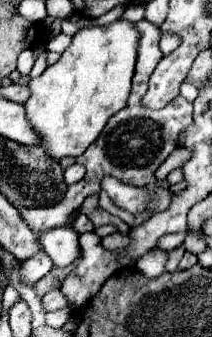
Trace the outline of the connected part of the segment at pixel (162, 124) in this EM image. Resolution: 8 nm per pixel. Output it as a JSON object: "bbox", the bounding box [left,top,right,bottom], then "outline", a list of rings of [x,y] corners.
{"bbox":[18,20,192,234],"outline":[[[140,20],[140,22],[136,22],[136,28],[140,32],[140,46],[138,46],[138,62],[136,62],[136,74],[132,78],[132,92],[130,92],[130,98],[128,98],[128,106],[122,108],[118,114],[114,114],[108,120],[108,124],[104,126],[102,134],[96,138],[96,142],[90,144],[86,148],[86,152],[76,158],[76,162],[86,168],[86,176],[80,182],[68,186],[64,198],[58,204],[46,206],[46,208],[20,208],[18,210],[20,218],[36,234],[46,230],[46,228],[66,226],[68,216],[80,208],[84,198],[88,194],[100,192],[100,182],[102,182],[104,176],[114,176],[114,178],[118,178],[126,184],[134,184],[134,186],[156,182],[154,180],[154,170],[176,148],[182,128],[188,128],[192,124],[192,102],[188,102],[182,96],[176,96],[162,110],[148,110],[142,104],[142,98],[148,90],[148,80],[150,80],[156,64],[160,62],[162,52],[158,48],[160,30],[154,24],[150,24],[148,20]]]}

